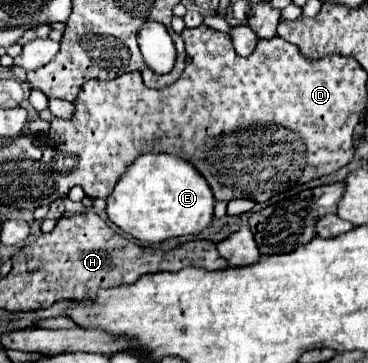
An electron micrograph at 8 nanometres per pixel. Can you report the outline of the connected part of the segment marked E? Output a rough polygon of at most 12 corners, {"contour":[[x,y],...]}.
{"contour":[[134,159],[108,219],[146,243],[200,233],[214,195],[188,161]]}

